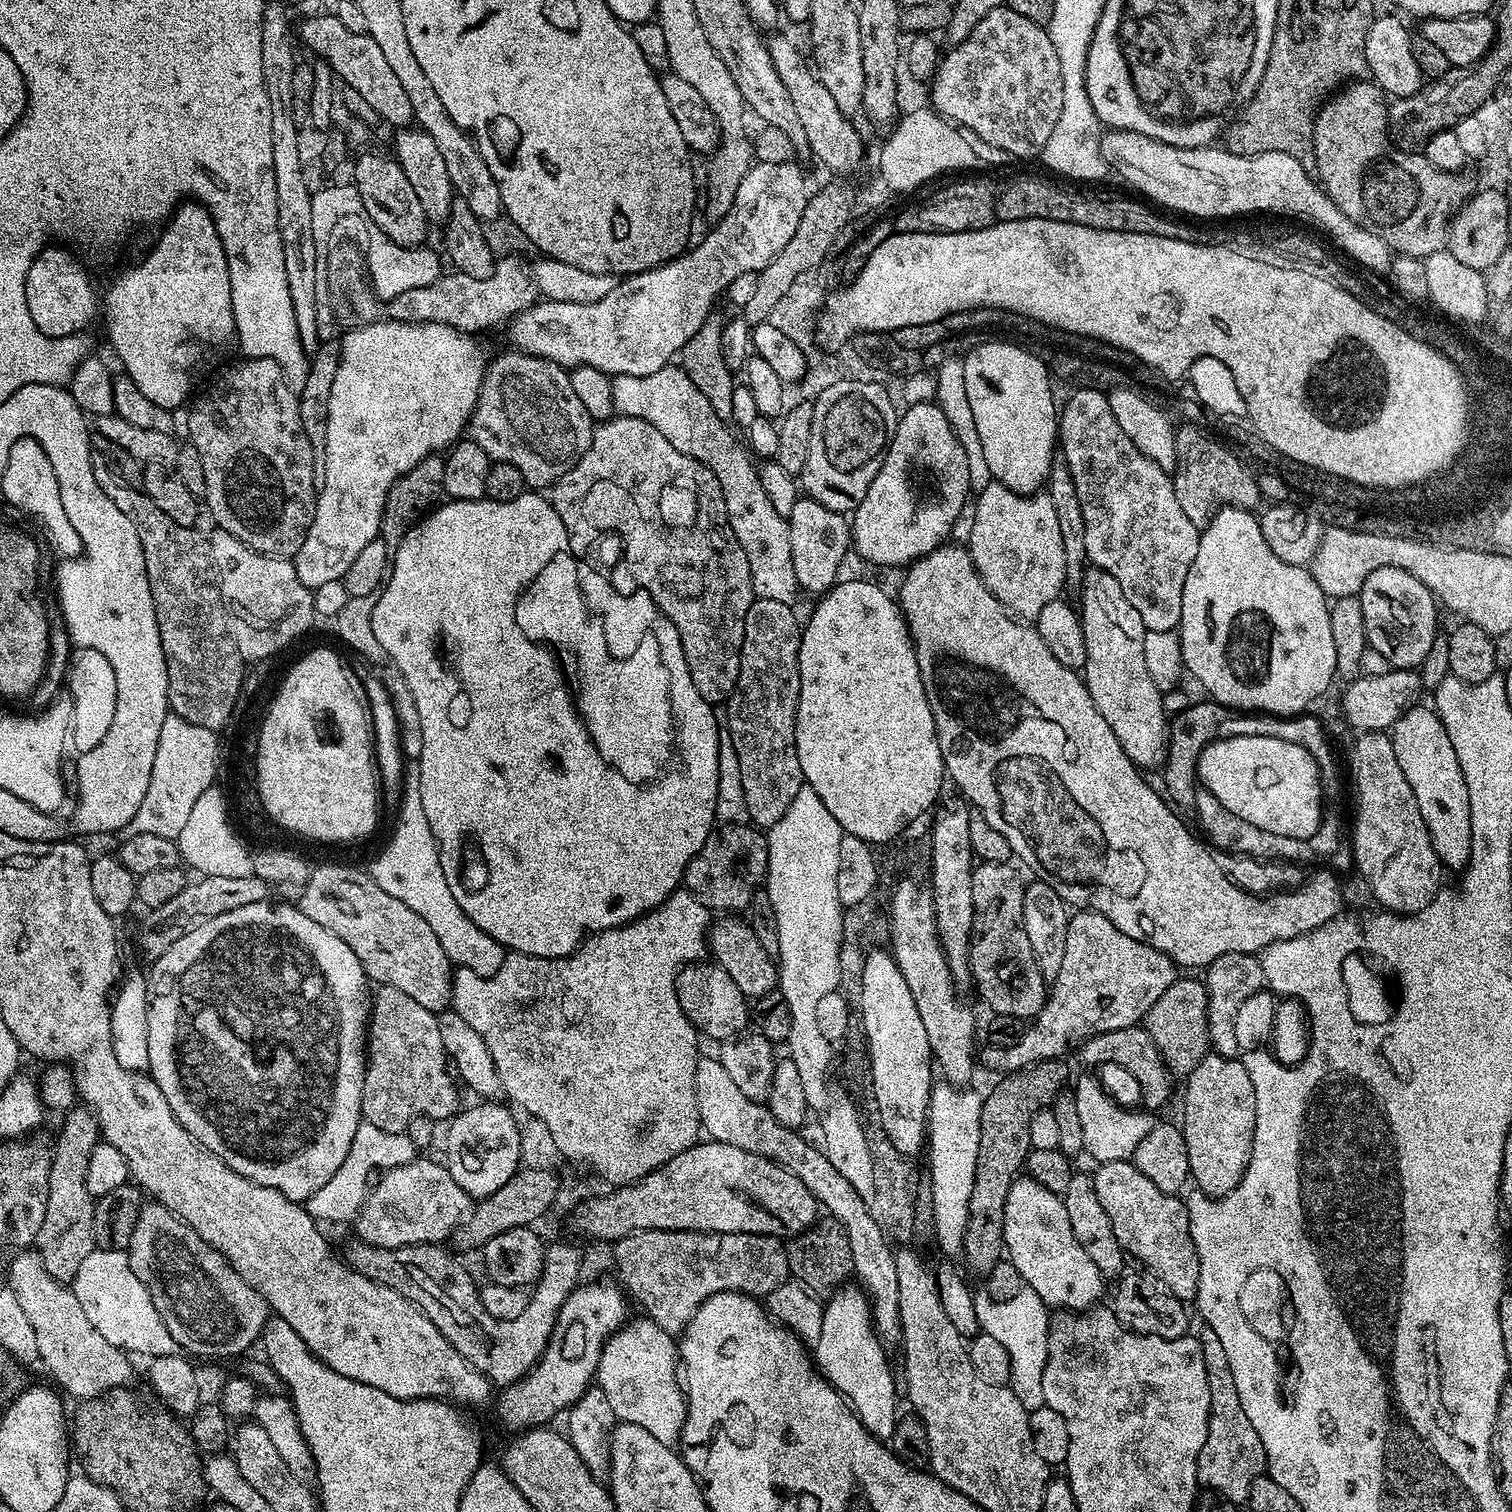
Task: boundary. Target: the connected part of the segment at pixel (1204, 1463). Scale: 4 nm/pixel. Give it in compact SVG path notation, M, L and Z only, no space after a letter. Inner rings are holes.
M1204 1330L1198 1339L1204 1347L1206 1358L1206 1382L1210 1382L1210 1422L1206 1430L1206 1442L1196 1459L1196 1478L1201 1489L1209 1488L1217 1492L1221 1501L1237 1506L1243 1505L1250 1494L1254 1478L1265 1475L1268 1459L1258 1438L1258 1430L1246 1418L1242 1410L1242 1401L1238 1399L1238 1390L1234 1387L1234 1374L1230 1374L1230 1362L1218 1334Z

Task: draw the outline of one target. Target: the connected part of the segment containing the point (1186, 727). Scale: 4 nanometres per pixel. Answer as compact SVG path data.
M1211 698L1197 699L1188 709L1171 717L1168 726L1168 756L1164 759L1162 773L1168 787L1166 799L1181 817L1189 818L1196 812L1196 788L1198 789L1198 767L1200 755L1206 745L1212 743L1219 733L1222 722L1230 719L1229 709Z

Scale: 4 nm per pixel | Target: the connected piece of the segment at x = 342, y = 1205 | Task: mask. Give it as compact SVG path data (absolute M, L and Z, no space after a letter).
M361 1122L354 1142L350 1146L350 1154L346 1154L346 1162L342 1162L338 1174L334 1174L334 1178L330 1178L330 1182L326 1182L326 1186L322 1186L322 1190L318 1190L307 1200L308 1212L318 1222L333 1220L334 1223L340 1224L343 1220L355 1221L360 1207L364 1204L364 1197L370 1191L370 1181L373 1179L372 1171L375 1168L380 1168L379 1170L397 1168L417 1159L417 1156L418 1150L414 1146L414 1142L410 1142L407 1132L387 1132L378 1130L378 1126L373 1124Z

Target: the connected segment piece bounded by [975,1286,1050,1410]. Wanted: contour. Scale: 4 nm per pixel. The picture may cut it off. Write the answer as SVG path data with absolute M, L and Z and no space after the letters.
M1027 1286L1018 1290L1018 1294L1009 1300L993 1300L984 1290L977 1291L975 1297L980 1331L1002 1342L1010 1358L1012 1391L1016 1393L1026 1409L1033 1410L1044 1406L1042 1370L1046 1370L1046 1354L1048 1353L1048 1322L1050 1319L1048 1305L1044 1304L1042 1298L1038 1298L1038 1294L1034 1294L1034 1290Z

